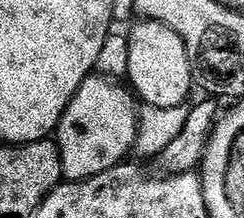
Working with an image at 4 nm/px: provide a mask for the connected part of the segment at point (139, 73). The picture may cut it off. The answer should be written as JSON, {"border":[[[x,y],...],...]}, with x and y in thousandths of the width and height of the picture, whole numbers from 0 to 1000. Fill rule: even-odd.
{"border":[[[582,92],[541,119],[529,179],[525,385],[541,422],[615,500],[734,500],[762,477],[775,422],[795,422],[799,358],[754,188],[664,101]]]}

